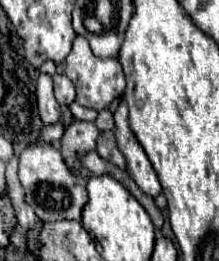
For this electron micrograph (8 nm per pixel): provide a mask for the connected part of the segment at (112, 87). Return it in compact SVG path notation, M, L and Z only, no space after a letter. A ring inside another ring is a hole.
M81 35L75 37L73 49L67 55L67 59L65 59L65 75L75 85L75 91L77 91L77 99L75 101L79 105L95 109L95 111L107 109L109 103L119 99L119 97L123 97L123 91L125 91L125 77L123 77L119 61L117 59L95 57L91 47L89 47L89 43L87 43L87 39L81 37Z

